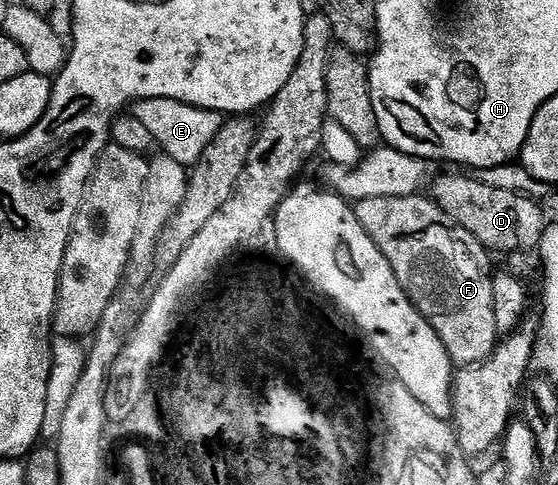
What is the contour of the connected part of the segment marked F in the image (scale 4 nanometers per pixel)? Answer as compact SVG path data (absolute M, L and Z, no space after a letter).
M425 195L363 199L356 202L355 212L363 231L371 235L375 247L379 247L387 263L391 263L395 279L399 279L413 306L437 333L454 366L479 365L488 361L499 344L495 327L495 299L491 299L495 269L489 266L490 250L481 245L475 235L463 231L463 227L447 219L445 212Z

